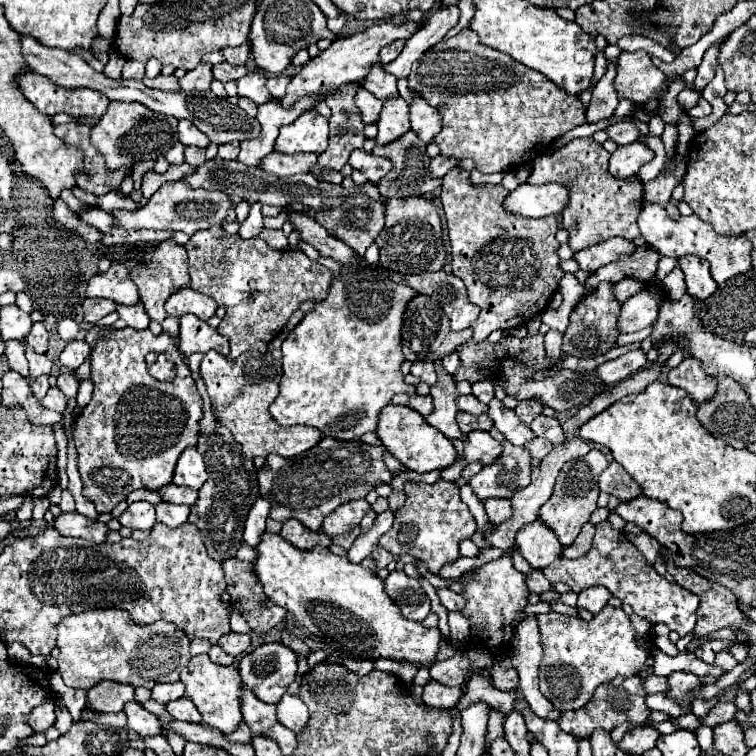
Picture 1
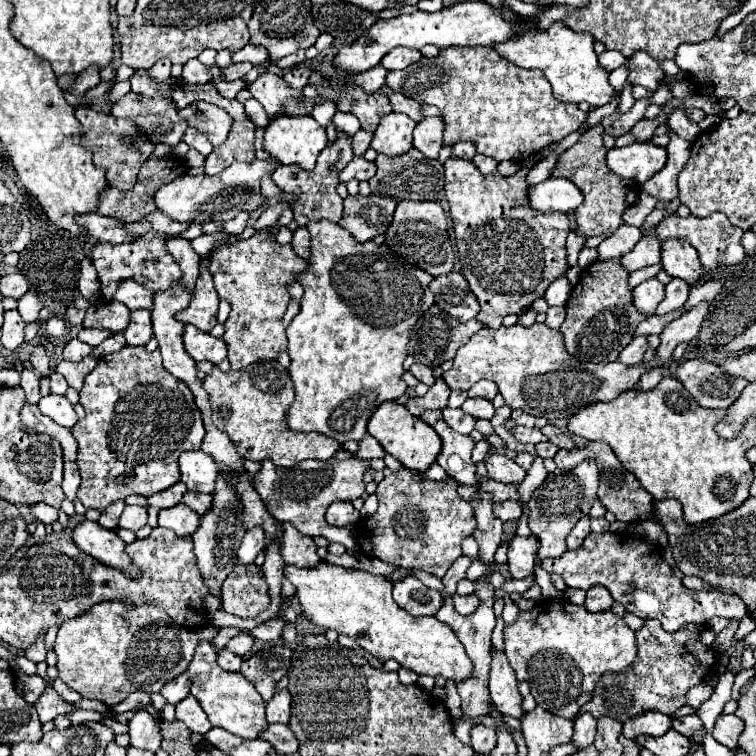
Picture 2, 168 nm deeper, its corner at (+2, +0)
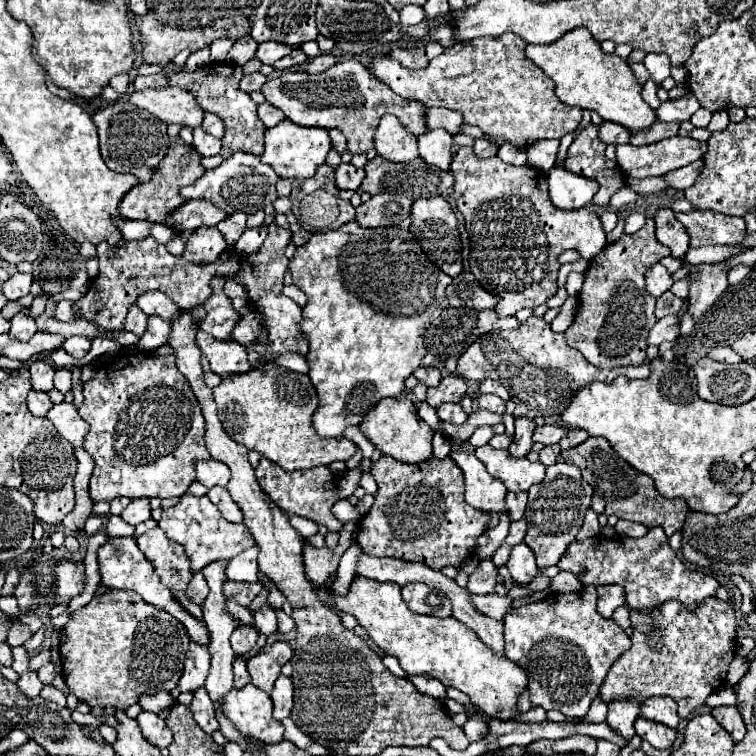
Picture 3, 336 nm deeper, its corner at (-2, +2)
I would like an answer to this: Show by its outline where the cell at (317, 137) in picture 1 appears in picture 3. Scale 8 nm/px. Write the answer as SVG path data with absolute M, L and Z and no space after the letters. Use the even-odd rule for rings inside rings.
M282 120L278 126L266 130L266 150L262 162L270 164L280 178L312 178L316 168L324 164L330 152L330 136L326 128L304 128L294 122Z

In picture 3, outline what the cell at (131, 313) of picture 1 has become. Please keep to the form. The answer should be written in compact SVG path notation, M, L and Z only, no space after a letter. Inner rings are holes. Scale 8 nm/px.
M150 316L150 324L148 324L148 330L144 332L144 336L140 338L138 342L138 350L140 352L152 352L160 346L164 346L168 342L168 332L170 332L170 322L162 322L162 318L156 318L156 316Z

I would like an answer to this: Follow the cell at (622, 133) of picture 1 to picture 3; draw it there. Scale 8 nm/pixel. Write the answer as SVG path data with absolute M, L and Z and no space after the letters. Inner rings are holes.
M686 94L678 100L666 100L660 104L660 108L656 110L658 120L662 122L684 122L690 120L690 116L700 108L698 100L692 94Z

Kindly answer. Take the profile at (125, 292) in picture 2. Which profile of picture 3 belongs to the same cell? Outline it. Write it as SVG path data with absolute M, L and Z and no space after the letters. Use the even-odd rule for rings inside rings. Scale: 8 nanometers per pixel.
M150 290L146 294L142 294L136 302L148 316L160 316L162 320L170 322L172 318L180 316L182 308L176 306L166 294L160 294L158 290Z

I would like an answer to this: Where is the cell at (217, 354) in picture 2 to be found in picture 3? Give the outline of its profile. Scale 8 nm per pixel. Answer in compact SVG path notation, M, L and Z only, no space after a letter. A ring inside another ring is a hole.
M198 330L196 334L196 344L202 350L202 354L210 362L210 370L220 376L228 374L240 374L248 372L252 366L248 362L246 348L240 346L238 342L224 342L216 340L210 334L204 334L204 330Z

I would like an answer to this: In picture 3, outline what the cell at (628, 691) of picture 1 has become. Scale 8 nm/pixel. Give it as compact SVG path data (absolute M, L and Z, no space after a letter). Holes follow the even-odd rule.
M708 598L700 610L684 610L680 602L664 602L652 614L644 614L642 610L630 610L632 620L632 648L624 652L614 666L610 668L600 696L606 702L638 698L644 702L650 696L672 696L678 704L678 716L686 718L692 710L702 706L706 698L726 682L728 666L736 656L736 612L732 602L724 602L720 598Z

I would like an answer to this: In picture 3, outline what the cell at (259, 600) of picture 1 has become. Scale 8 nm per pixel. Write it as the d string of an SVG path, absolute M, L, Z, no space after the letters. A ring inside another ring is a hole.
M224 582L224 596L228 600L236 600L242 606L250 606L250 602L258 596L262 584L248 584L248 582Z

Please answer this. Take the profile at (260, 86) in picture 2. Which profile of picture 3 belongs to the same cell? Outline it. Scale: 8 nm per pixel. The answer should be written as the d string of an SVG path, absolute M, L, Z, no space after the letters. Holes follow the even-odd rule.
M344 58L336 66L320 74L306 72L288 72L278 78L270 78L262 94L268 104L280 108L288 120L300 126L320 126L320 128L338 128L346 136L346 152L350 154L366 154L372 150L372 138L376 126L384 114L394 114L402 126L414 136L428 132L424 124L424 106L416 100L406 100L396 96L384 82L380 82L366 66L362 66L354 58Z

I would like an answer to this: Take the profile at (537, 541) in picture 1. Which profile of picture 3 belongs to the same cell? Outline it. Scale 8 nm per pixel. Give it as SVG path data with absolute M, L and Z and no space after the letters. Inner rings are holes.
M524 542L512 548L506 568L508 568L510 576L514 578L514 582L518 582L518 584L528 584L538 574L536 558L534 558L532 550Z

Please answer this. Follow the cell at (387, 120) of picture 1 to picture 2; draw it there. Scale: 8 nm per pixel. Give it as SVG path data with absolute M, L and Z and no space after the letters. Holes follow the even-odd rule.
M390 112L380 120L370 146L376 152L382 152L386 156L404 154L412 148L412 130L414 130L414 126L416 126L416 122L410 116L404 116L402 112L400 114Z

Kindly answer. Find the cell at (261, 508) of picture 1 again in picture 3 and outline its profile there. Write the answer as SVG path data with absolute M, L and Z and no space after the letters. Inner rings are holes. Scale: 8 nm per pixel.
M252 546L232 558L226 566L226 580L230 582L258 582L258 546Z

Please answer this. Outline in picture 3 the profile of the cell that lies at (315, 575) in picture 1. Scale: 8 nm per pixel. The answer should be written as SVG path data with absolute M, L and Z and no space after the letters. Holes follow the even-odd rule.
M354 578L346 596L334 596L334 606L358 618L372 640L388 654L396 656L408 674L428 674L440 680L446 688L458 688L484 714L496 720L512 720L520 714L518 698L528 688L524 668L516 666L504 654L492 652L468 626L456 618L436 618L412 612L396 584L382 584L368 578Z

